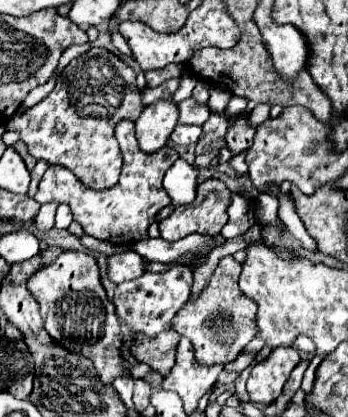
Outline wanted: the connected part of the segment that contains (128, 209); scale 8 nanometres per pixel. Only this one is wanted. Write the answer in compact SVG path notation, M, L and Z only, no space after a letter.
M120 121L116 125L114 137L120 143L120 151L124 159L122 175L114 187L104 189L104 191L94 191L90 187L84 187L70 169L62 165L50 165L38 185L38 193L34 195L34 199L38 203L50 203L50 201L66 203L72 211L74 221L82 225L86 235L96 237L100 241L114 243L114 245L122 245L122 243L134 243L148 237L148 227L150 223L154 223L156 213L162 207L172 203L170 195L162 187L162 179L164 179L164 173L178 159L178 153L168 145L152 155L142 153L134 137L132 121Z

